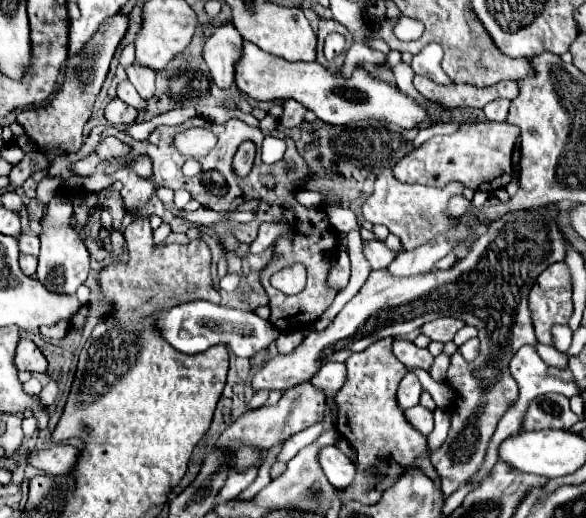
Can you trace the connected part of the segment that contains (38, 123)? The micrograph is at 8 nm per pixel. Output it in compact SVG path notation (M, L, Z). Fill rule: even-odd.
M114 16L106 18L94 36L84 44L84 48L78 52L78 56L68 56L64 62L64 84L60 90L54 94L54 98L38 108L32 110L22 110L18 114L18 122L24 126L26 124L26 134L34 138L40 146L66 146L68 152L78 152L82 146L82 128L88 122L92 114L92 106L98 98L98 92L102 88L102 82L108 74L110 60L122 42L124 34L128 28L114 28Z

